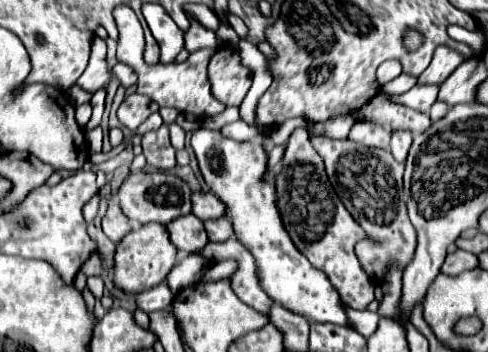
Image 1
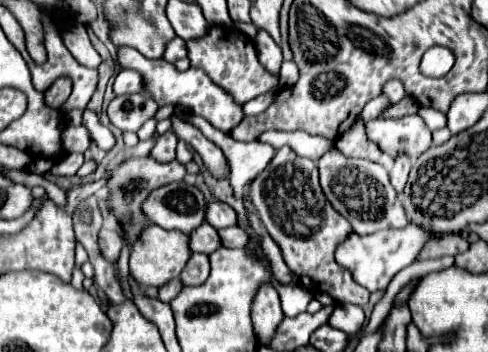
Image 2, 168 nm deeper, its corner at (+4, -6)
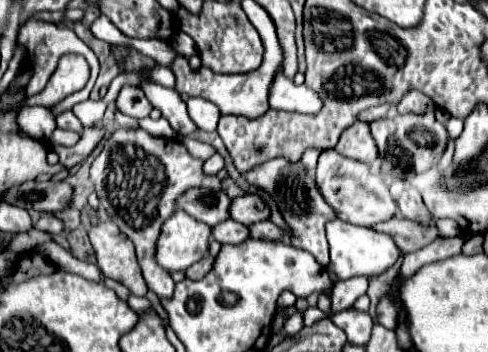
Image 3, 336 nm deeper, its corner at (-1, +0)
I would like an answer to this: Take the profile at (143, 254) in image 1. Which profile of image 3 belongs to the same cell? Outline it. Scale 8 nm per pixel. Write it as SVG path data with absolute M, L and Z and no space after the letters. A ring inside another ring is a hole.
M175 211L163 225L157 243L157 261L167 271L185 271L209 253L211 227L185 211Z

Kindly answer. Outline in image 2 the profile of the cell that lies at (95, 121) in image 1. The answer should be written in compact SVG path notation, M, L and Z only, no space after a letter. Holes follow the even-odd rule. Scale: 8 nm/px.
M67 125L62 132L62 141L68 153L84 153L90 147L90 135L85 126Z

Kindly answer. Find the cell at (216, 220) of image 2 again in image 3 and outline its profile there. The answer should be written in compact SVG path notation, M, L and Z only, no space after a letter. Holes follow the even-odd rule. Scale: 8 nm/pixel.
M243 195L233 199L231 203L231 219L243 223L243 225L253 225L257 221L269 219L271 211L265 205L265 201L259 195Z

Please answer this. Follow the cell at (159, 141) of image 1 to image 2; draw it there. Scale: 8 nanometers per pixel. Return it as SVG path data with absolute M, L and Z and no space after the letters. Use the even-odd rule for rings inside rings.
M166 131L152 147L150 157L156 159L158 163L170 163L174 161L174 149L176 149L176 135L172 131Z

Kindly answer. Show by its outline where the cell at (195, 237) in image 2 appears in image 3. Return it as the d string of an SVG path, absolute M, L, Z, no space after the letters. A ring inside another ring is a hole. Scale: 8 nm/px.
M227 219L221 225L213 227L213 237L219 243L241 243L241 241L249 239L249 227L237 223L233 219Z

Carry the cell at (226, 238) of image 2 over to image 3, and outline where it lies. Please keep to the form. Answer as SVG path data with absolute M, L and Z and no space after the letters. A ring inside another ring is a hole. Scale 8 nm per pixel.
M261 221L249 227L251 229L251 237L255 239L265 239L265 241L279 241L285 239L285 231L281 227L277 227L271 221Z

